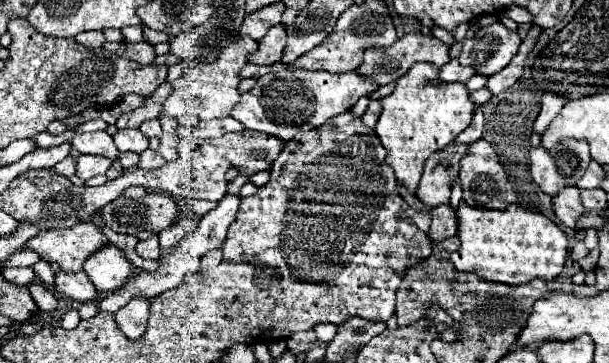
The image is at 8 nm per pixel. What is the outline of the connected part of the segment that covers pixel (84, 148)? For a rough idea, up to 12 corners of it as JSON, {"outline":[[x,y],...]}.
{"outline":[[105,130],[75,134],[71,144],[81,154],[117,158]]}

